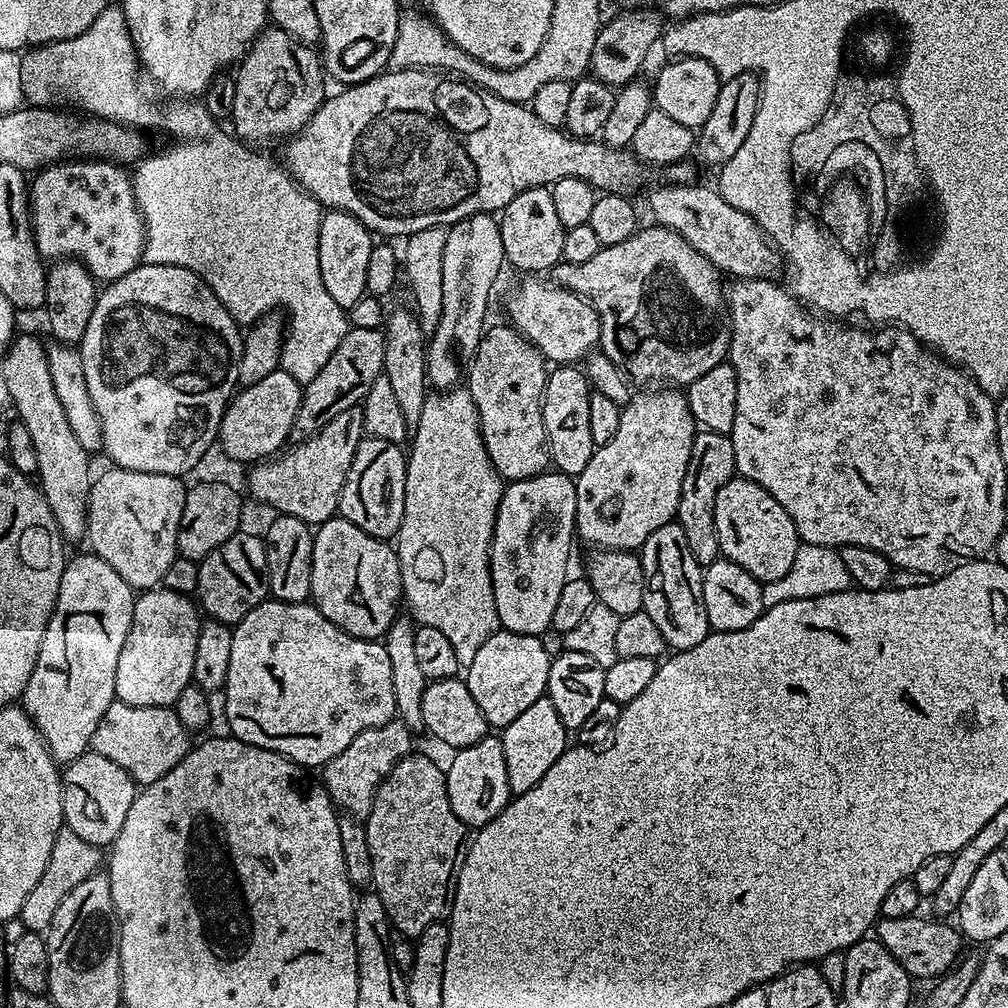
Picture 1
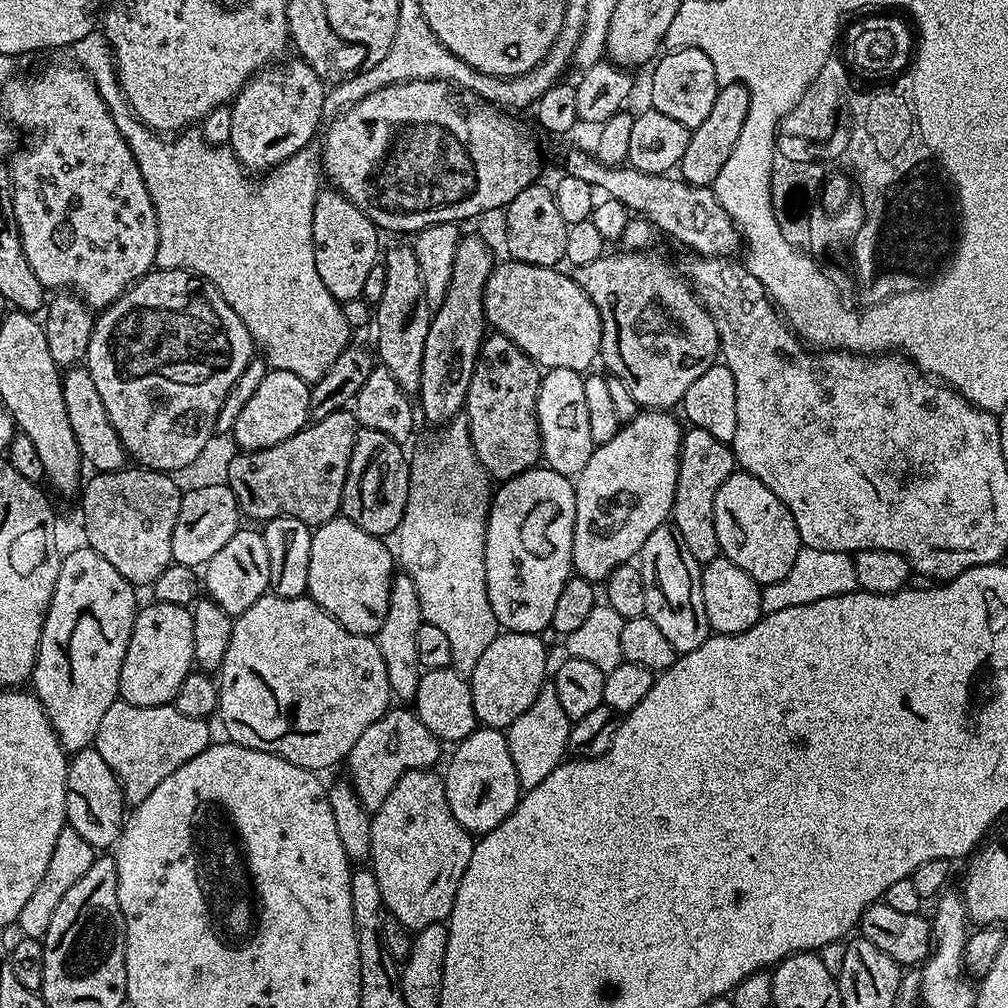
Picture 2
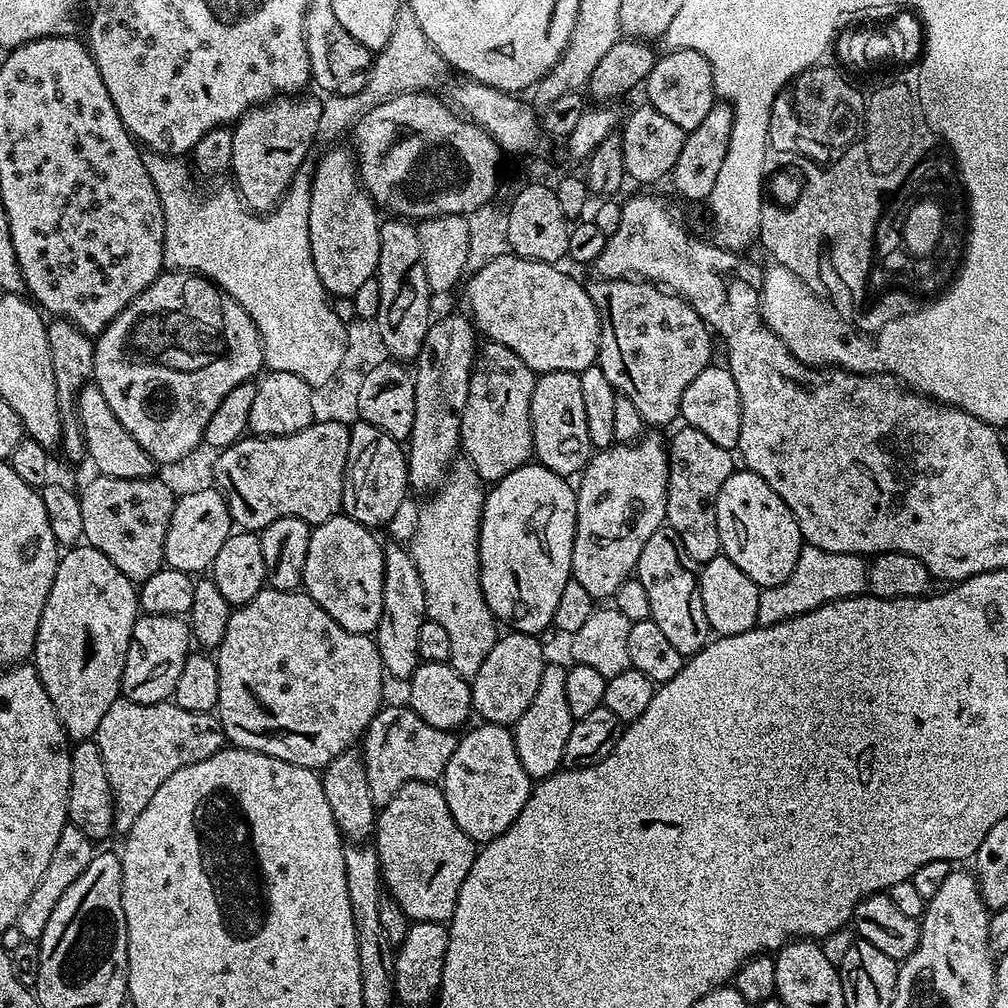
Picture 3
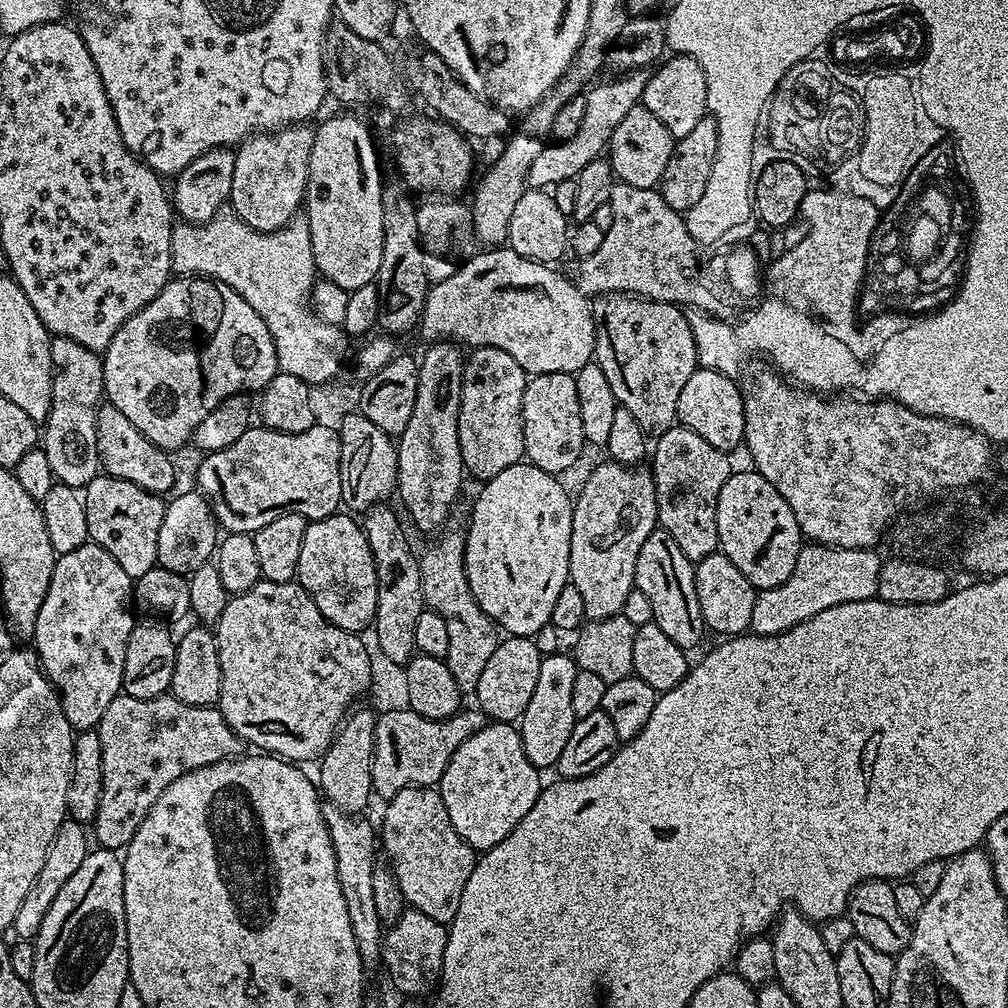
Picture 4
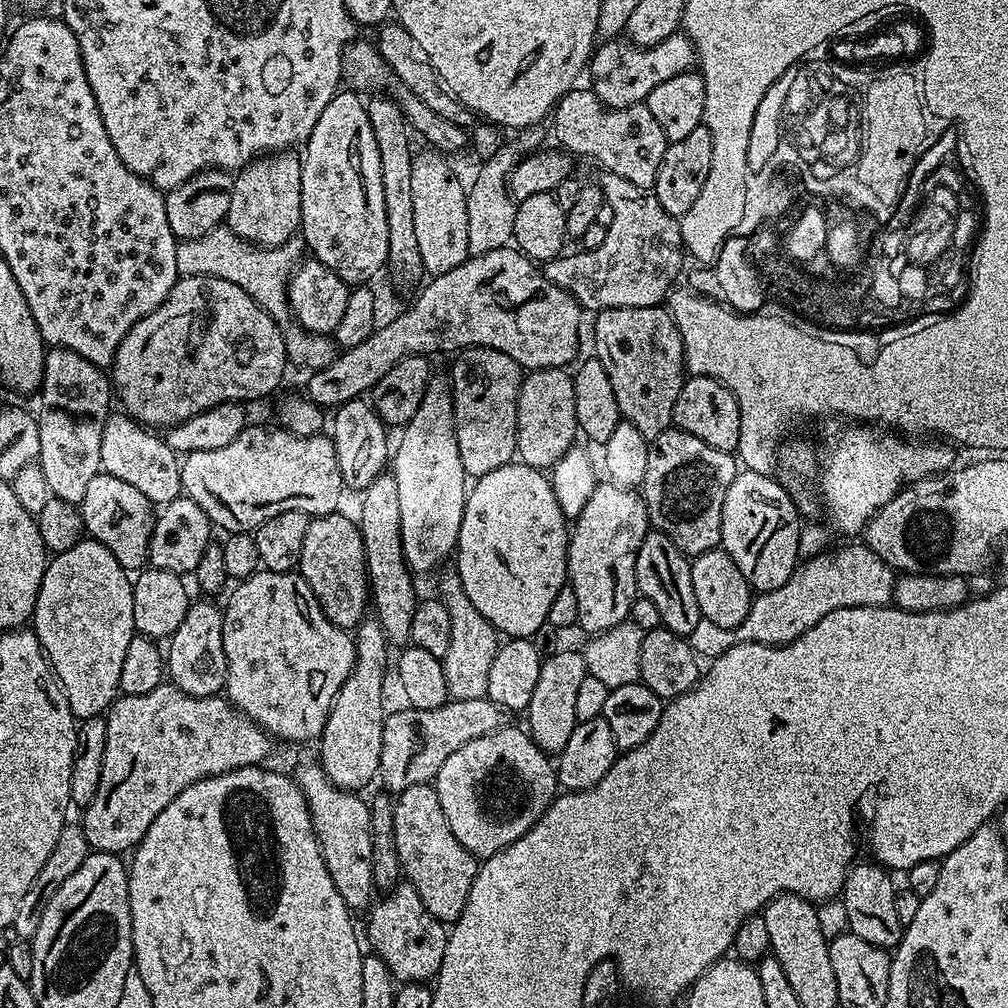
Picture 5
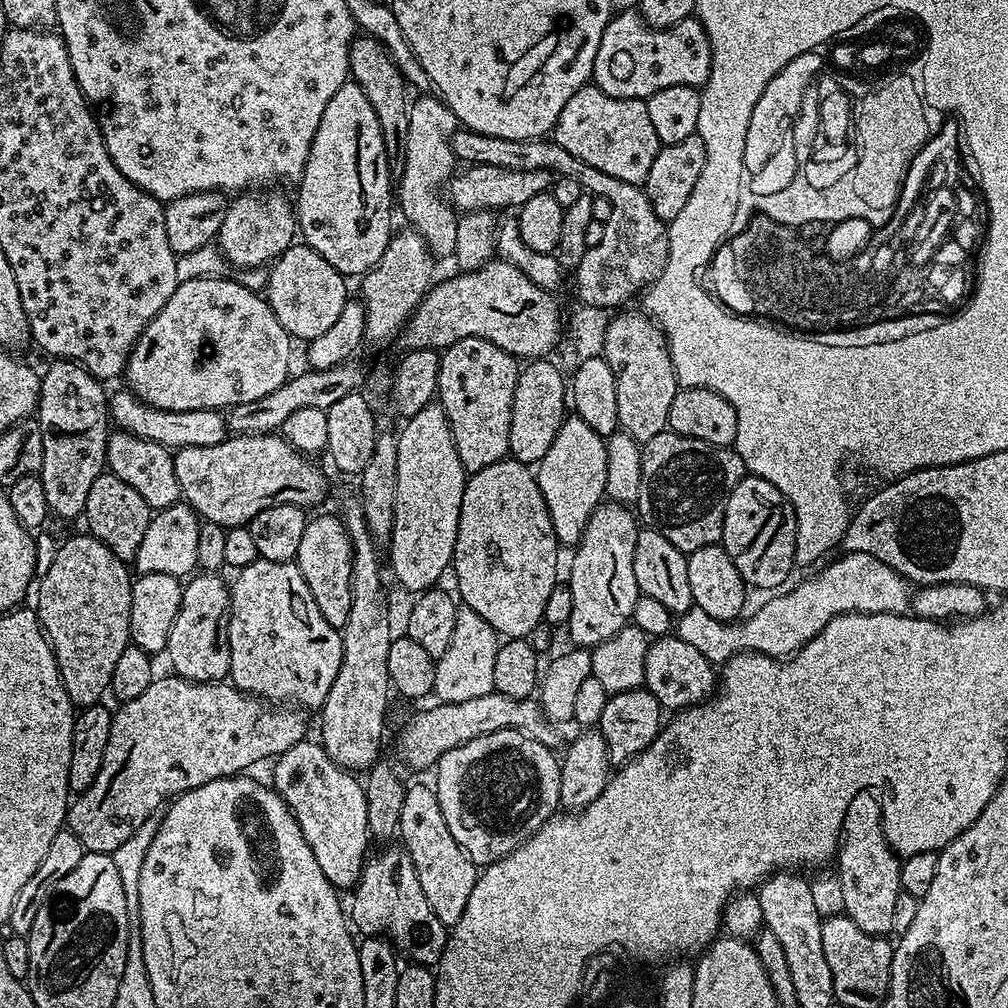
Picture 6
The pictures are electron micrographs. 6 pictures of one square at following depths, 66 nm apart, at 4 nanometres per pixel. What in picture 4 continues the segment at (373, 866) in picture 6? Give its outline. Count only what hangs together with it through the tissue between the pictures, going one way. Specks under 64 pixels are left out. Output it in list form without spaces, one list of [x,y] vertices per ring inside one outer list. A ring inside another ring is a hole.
[[[408,908],[398,918],[396,924],[391,925],[382,936],[382,968],[388,971],[392,984],[404,998],[424,998],[427,992],[437,987],[440,982],[440,971],[444,965],[446,954],[446,942],[448,941],[448,930],[445,925],[439,924],[434,918],[422,914],[416,908]]]

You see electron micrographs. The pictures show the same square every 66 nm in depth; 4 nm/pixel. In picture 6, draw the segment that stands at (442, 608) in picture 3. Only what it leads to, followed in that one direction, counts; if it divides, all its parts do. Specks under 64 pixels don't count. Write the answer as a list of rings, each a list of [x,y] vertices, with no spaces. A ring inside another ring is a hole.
[[[460,606],[456,609],[454,638],[450,638],[450,647],[446,654],[436,660],[436,673],[432,687],[435,699],[441,704],[466,702],[466,698],[479,698],[494,690],[494,658],[498,654],[501,637],[474,610]]]

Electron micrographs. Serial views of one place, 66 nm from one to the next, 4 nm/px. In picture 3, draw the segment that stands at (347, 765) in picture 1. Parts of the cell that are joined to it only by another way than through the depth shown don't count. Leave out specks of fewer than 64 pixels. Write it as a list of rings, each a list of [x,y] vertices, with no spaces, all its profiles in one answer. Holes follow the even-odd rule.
[[[407,706],[388,707],[381,707],[380,713],[372,719],[367,732],[362,737],[366,786],[370,786],[370,798],[377,809],[384,808],[386,802],[390,802],[390,798],[394,798],[394,794],[398,794],[398,790],[406,782],[411,780],[439,781],[446,770],[446,762],[450,762],[450,754],[454,754],[457,742],[457,737],[452,732],[438,730],[434,726],[430,726],[430,722],[422,722],[422,718],[418,718],[418,714],[414,714],[411,708]]]

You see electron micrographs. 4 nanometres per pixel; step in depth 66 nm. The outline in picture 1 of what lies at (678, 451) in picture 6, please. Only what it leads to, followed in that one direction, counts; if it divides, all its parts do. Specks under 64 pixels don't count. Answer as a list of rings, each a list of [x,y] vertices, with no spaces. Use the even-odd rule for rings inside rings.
[[[697,431],[694,446],[690,450],[690,466],[686,466],[686,478],[682,478],[682,498],[678,502],[676,520],[682,526],[682,534],[686,534],[686,546],[690,546],[690,554],[694,554],[701,566],[721,559],[720,543],[714,526],[714,506],[718,490],[722,490],[722,486],[726,486],[726,482],[736,475],[731,435]]]

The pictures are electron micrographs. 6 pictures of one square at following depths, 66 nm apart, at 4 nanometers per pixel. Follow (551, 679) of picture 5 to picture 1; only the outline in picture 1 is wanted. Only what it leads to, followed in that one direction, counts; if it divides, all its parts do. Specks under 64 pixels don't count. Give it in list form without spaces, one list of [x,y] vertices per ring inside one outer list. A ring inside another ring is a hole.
[[[548,695],[538,698],[523,714],[518,714],[514,722],[507,724],[500,736],[502,754],[506,754],[506,778],[510,782],[512,796],[526,794],[538,782],[542,782],[542,774],[558,762],[564,749],[569,747],[570,732],[565,728],[562,718],[558,718],[558,710],[554,710],[554,702],[550,702]]]

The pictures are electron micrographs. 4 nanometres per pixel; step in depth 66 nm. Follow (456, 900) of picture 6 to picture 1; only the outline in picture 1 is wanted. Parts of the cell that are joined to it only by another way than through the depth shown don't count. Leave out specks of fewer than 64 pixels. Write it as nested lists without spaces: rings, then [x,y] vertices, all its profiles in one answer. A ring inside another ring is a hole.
[[[413,754],[399,760],[390,774],[378,786],[374,806],[364,824],[364,833],[370,842],[372,859],[371,887],[382,898],[386,906],[388,921],[401,937],[415,938],[426,930],[426,926],[441,923],[451,913],[454,894],[458,886],[458,874],[470,829],[454,814],[446,790],[446,772],[428,756]]]

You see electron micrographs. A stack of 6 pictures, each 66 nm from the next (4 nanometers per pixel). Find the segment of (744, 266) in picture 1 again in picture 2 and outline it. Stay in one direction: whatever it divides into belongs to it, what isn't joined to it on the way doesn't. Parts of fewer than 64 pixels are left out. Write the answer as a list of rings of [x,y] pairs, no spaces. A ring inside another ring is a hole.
[[[578,148],[570,149],[564,158],[563,173],[579,178],[611,199],[622,202],[629,213],[645,218],[653,229],[673,236],[680,244],[685,244],[697,256],[735,257],[735,252],[742,248],[742,237],[736,223],[722,210],[715,192],[711,187],[699,188],[685,180],[671,175],[655,176],[639,172],[631,166],[607,167],[603,161],[582,152]]]

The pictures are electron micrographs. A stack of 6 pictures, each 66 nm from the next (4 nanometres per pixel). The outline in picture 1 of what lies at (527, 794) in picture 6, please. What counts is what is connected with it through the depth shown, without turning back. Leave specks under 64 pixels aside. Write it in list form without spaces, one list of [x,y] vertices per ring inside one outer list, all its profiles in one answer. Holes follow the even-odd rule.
[[[489,734],[455,753],[456,756],[446,764],[446,790],[454,814],[469,829],[479,830],[488,824],[507,806],[512,791],[506,778],[506,754],[502,754],[500,736]]]

